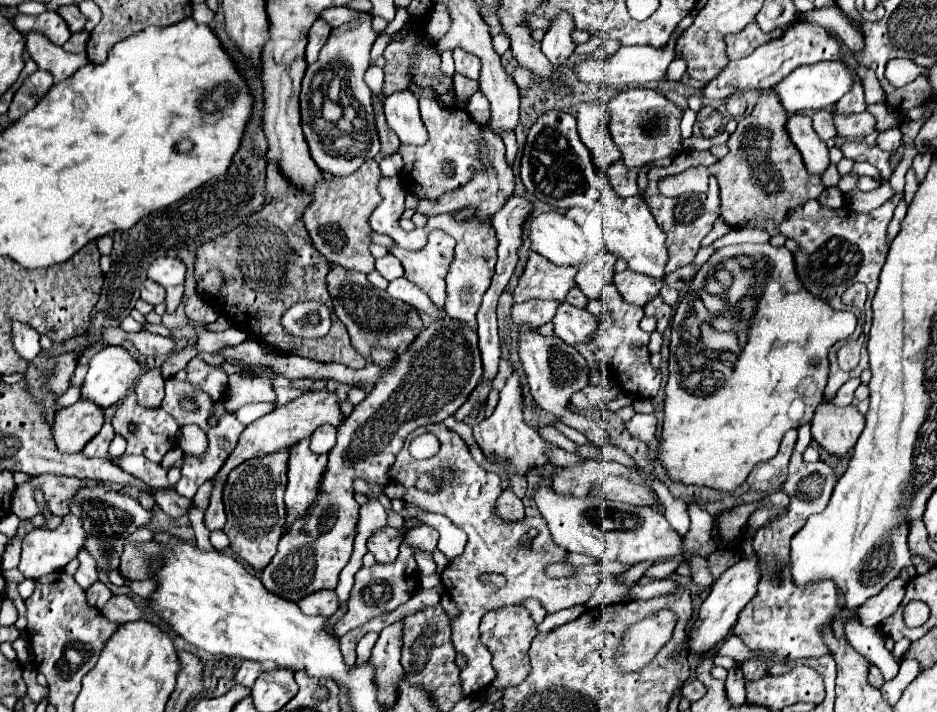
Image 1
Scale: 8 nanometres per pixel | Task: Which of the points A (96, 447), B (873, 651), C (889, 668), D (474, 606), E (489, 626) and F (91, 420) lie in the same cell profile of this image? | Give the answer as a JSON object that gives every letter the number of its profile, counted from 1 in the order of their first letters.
{"A":1,"B":2,"C":2,"D":3,"E":4,"F":5}

